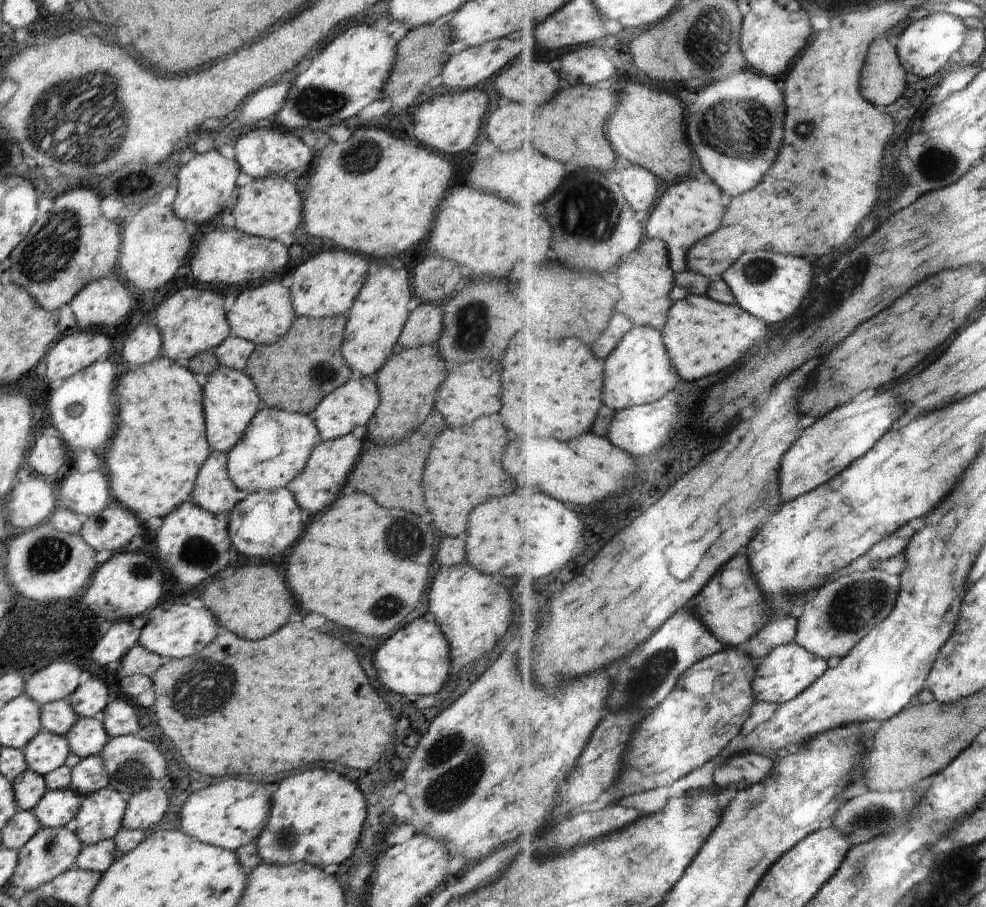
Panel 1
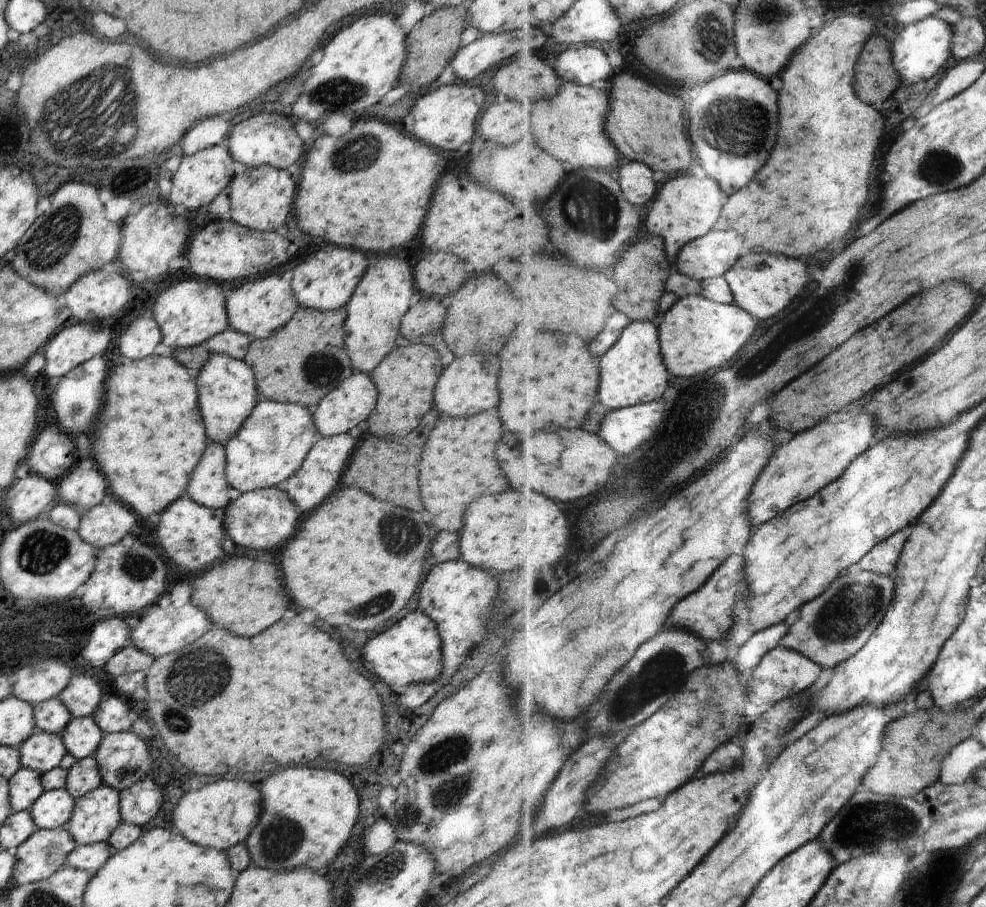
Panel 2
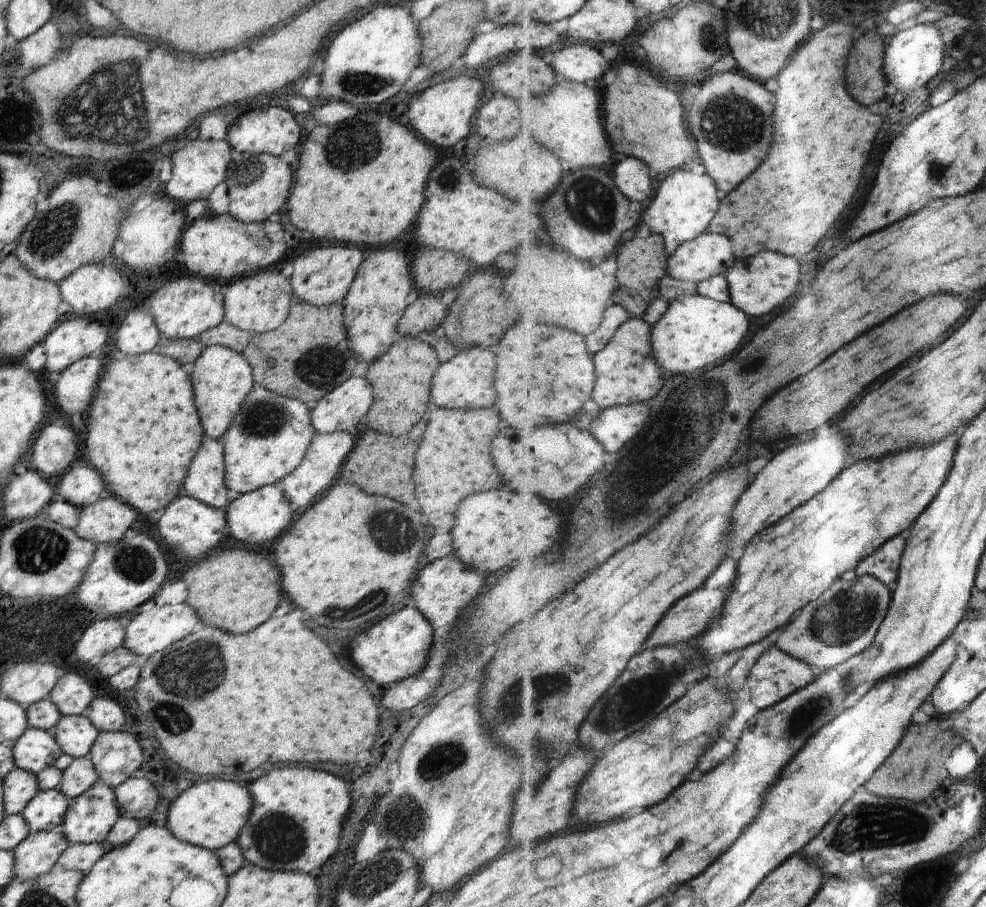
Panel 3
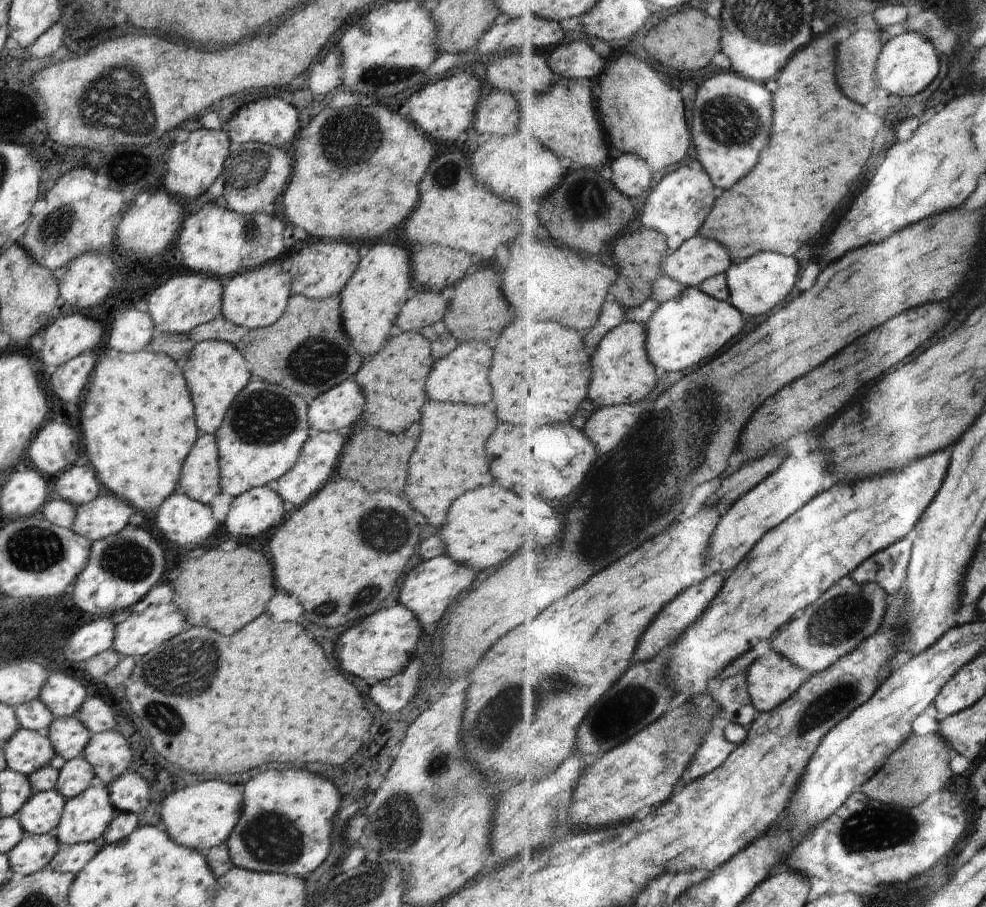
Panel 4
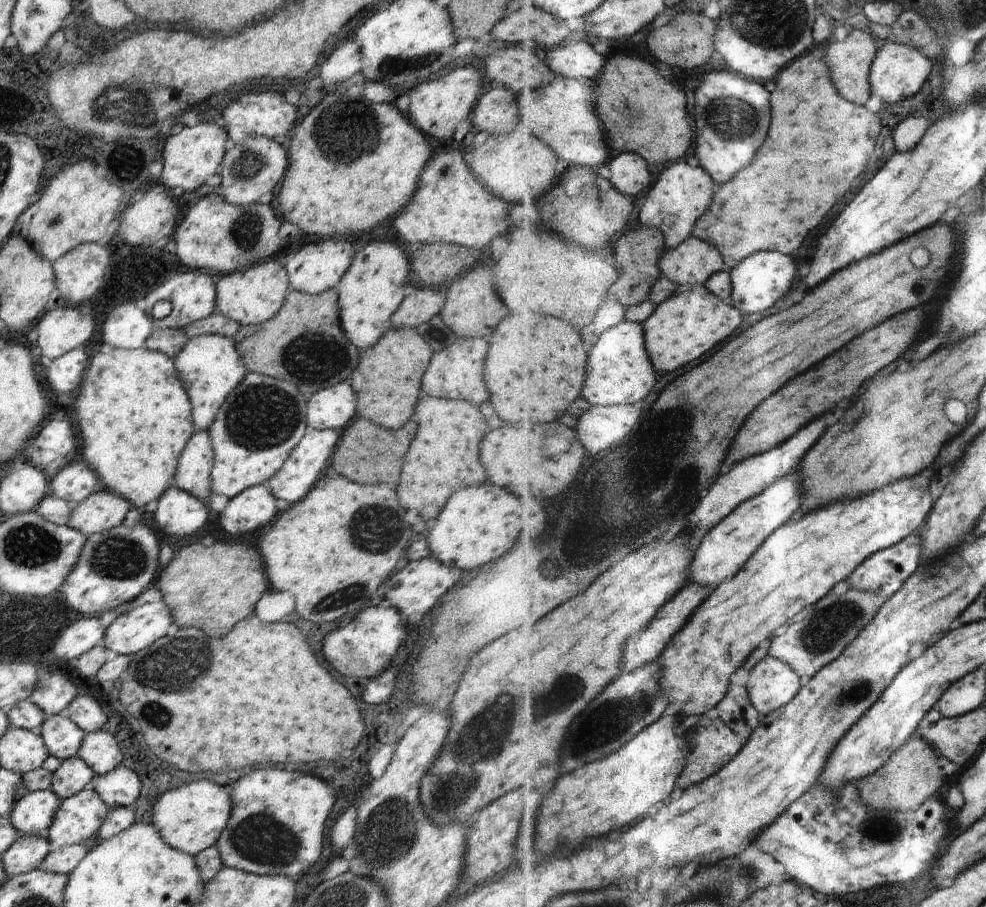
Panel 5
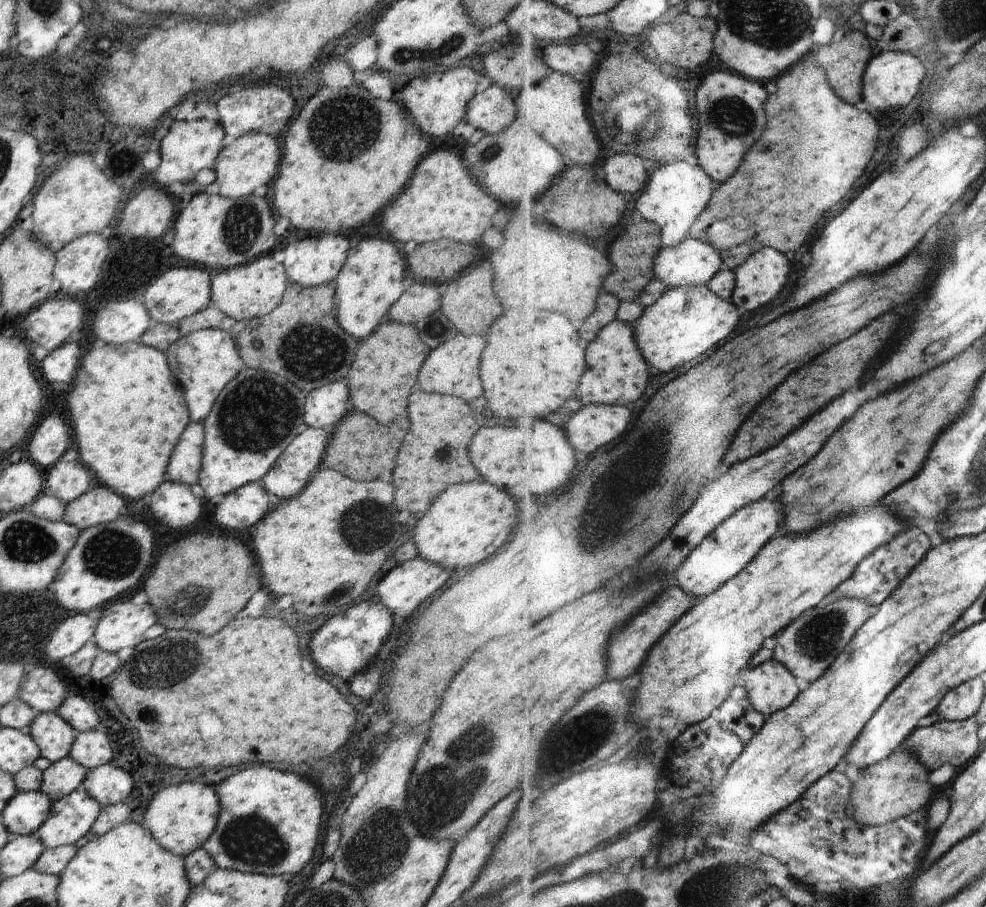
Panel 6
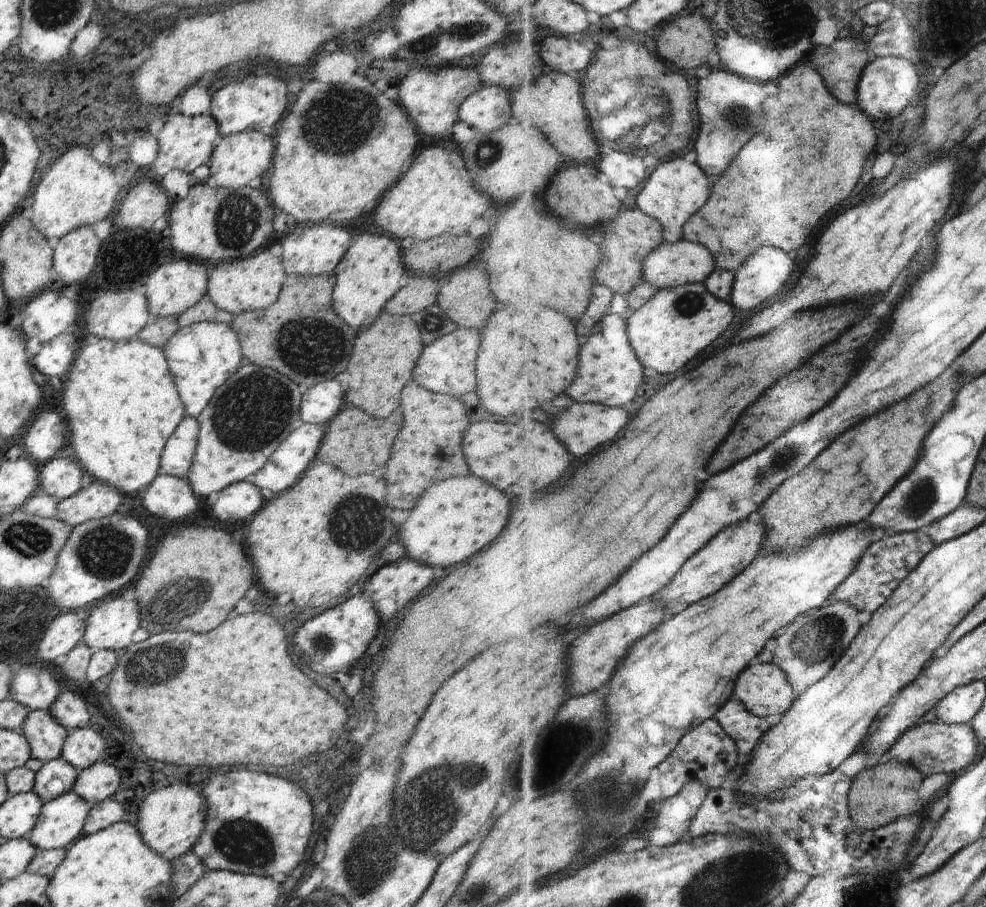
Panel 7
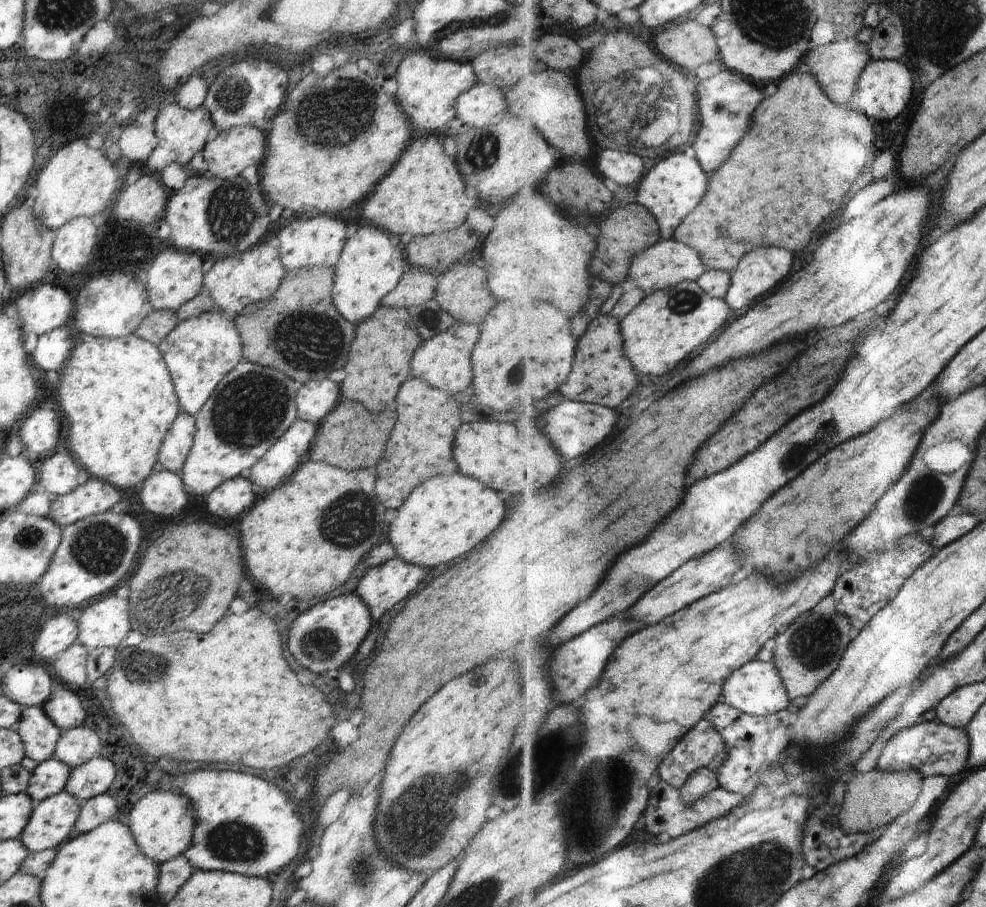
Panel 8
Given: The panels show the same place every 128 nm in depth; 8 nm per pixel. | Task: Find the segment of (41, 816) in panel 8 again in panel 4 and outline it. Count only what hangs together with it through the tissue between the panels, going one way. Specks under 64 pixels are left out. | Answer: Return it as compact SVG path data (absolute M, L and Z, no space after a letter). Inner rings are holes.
M107 785L88 787L82 794L67 799L60 822L50 834L65 846L101 842L116 813Z

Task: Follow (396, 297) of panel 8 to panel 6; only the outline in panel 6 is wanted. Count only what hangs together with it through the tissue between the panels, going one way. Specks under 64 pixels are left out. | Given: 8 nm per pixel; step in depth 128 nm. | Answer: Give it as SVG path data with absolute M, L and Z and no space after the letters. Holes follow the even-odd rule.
M416 280L390 306L387 318L400 324L415 325L434 311L441 310L441 287L428 281Z

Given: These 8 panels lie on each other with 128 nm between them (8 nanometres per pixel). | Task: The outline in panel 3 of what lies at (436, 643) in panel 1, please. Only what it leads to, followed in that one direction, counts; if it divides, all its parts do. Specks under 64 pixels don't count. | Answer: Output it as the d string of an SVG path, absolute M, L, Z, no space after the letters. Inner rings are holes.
M404 606L400 610L388 614L388 618L382 618L382 622L377 622L370 626L366 632L358 634L350 642L350 656L354 664L368 678L374 682L382 684L392 684L400 682L404 678L413 676L425 663L429 655L429 649L433 644L432 626L427 618L414 606Z

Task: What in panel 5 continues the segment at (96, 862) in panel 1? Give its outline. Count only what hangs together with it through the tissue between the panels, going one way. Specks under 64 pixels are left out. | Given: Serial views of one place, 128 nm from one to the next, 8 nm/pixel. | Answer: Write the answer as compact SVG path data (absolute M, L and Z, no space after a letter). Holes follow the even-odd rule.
M82 841L73 845L57 847L56 850L47 854L40 868L46 872L70 874L88 854L90 846L91 842Z

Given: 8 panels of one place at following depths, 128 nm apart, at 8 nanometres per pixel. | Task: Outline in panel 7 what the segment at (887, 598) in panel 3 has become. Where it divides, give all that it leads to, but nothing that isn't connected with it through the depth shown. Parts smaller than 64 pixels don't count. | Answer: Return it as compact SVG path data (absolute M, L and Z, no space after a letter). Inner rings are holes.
M837 600L829 607L809 610L802 616L804 618L800 618L800 622L796 620L778 634L780 638L776 637L779 645L774 659L774 663L788 671L792 684L800 694L832 672L864 627L860 622L859 608L844 601Z

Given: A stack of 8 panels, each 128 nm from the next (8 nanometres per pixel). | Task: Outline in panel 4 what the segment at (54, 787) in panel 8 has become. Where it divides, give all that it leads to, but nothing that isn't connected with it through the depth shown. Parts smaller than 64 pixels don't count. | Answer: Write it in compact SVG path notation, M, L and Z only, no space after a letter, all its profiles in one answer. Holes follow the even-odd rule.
M83 756L66 761L59 770L55 786L56 792L59 792L64 798L74 798L92 784L94 776L92 766Z

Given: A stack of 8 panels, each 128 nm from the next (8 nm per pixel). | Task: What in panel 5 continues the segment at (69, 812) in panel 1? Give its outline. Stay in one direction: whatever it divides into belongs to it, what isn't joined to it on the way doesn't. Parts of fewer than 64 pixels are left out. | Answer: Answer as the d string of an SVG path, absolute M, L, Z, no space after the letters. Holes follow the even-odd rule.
M50 789L26 791L10 812L10 822L19 835L44 835L50 828L60 804L61 798Z

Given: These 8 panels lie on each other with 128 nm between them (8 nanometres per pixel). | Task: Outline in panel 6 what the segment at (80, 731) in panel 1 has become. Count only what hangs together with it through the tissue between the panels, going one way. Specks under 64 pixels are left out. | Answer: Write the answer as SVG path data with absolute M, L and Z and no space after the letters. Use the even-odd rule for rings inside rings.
M55 712L38 713L38 716L30 724L27 731L31 733L36 746L40 748L42 758L56 762L70 755L72 744L79 731L64 722L58 714Z

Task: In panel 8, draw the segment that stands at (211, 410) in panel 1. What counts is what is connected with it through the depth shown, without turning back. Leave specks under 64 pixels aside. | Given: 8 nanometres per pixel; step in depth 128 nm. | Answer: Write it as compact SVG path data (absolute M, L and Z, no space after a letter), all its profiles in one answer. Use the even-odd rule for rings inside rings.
M221 310L179 322L157 347L168 367L181 410L191 415L200 412L218 383L244 360L241 334L236 330L232 315Z

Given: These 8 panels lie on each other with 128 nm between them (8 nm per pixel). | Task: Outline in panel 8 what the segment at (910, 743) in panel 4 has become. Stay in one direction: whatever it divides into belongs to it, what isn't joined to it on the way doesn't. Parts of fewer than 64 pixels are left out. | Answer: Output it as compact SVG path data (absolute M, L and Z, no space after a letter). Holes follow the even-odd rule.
M877 767L870 773L861 773L849 779L847 802L843 806L844 828L860 830L880 830L880 826L892 826L900 816L910 812L923 792L924 777L917 771L887 771Z

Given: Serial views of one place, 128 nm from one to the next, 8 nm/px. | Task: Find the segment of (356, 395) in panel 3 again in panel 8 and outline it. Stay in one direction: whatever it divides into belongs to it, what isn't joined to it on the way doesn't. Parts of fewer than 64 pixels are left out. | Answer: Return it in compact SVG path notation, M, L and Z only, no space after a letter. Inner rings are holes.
M331 379L314 380L300 387L296 394L297 418L317 424L332 412L342 399L341 385Z

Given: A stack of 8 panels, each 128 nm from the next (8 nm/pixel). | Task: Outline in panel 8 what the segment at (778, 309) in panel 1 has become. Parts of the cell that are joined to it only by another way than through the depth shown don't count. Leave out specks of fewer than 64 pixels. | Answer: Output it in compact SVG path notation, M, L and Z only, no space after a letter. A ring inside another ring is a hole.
M762 248L762 250L754 250L752 254L744 256L743 260L744 262L740 262L738 266L740 270L732 272L732 286L726 296L726 302L735 313L736 310L744 310L748 306L754 306L764 296L768 296L772 292L772 288L776 288L780 282L784 282L794 268L796 256L784 248Z

